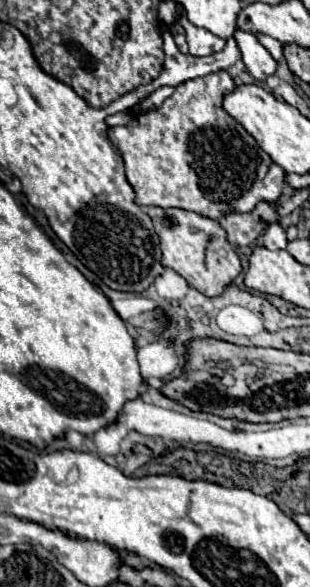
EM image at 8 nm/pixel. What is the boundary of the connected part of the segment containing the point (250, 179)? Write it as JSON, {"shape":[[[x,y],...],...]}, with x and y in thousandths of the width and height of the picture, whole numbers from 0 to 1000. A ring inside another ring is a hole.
{"shape":[[[732,119],[584,140],[558,164],[513,184],[429,194],[403,215],[352,218],[352,239],[384,256],[416,313],[435,324],[448,351],[590,354],[668,371],[713,371],[739,361],[810,361],[835,344],[894,344],[919,317],[919,291],[855,262],[823,235],[719,187],[719,167],[758,153],[758,136]]]}

